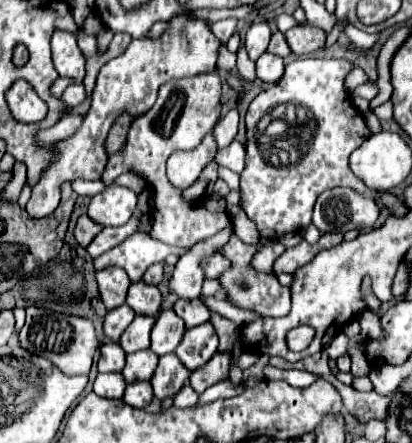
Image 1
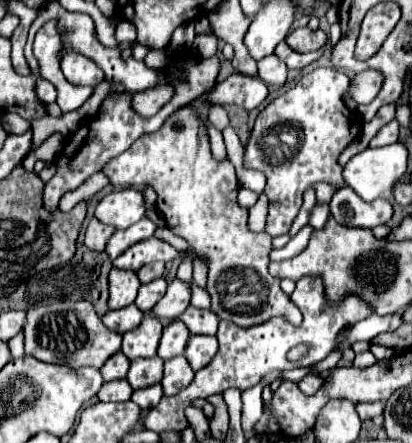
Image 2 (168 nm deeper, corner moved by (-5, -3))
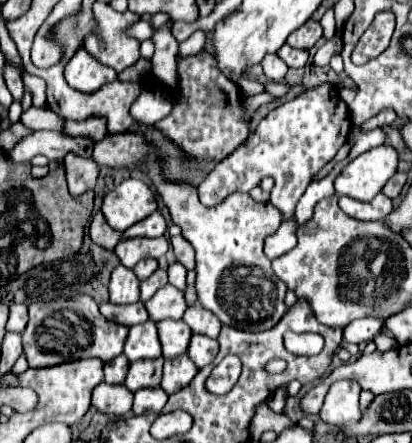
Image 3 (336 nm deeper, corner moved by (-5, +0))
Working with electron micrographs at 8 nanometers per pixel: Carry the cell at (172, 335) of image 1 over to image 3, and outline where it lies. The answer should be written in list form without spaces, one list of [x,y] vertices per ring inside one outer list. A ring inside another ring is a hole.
[[[159,321],[159,339],[163,345],[163,357],[179,357],[187,351],[189,339],[191,339],[191,329],[183,321]]]

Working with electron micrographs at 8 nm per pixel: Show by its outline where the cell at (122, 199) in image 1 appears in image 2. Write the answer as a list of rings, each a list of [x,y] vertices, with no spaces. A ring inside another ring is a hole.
[[[135,188],[113,190],[97,204],[95,216],[103,224],[109,224],[117,230],[125,230],[145,216],[143,194]]]

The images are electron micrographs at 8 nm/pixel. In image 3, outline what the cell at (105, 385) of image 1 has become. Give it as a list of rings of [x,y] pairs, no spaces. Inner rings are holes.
[[[99,383],[93,391],[93,405],[109,415],[127,415],[131,411],[133,403],[133,393],[127,391],[125,385],[109,385],[109,383]]]

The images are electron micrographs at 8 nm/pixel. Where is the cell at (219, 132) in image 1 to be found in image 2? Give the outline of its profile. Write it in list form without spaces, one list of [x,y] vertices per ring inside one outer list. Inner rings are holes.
[[[233,72],[227,80],[219,82],[208,95],[208,101],[214,105],[243,104],[247,110],[255,108],[267,98],[267,84],[257,76],[245,76]]]

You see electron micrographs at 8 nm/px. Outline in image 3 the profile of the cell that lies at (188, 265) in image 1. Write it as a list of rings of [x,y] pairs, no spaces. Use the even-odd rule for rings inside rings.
[[[165,285],[145,303],[145,307],[147,307],[149,319],[157,323],[163,319],[181,319],[187,309],[187,303],[183,293],[177,287]]]

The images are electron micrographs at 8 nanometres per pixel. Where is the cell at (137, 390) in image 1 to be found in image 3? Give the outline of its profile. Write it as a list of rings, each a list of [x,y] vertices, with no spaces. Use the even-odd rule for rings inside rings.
[[[161,387],[153,389],[139,389],[135,391],[135,401],[133,401],[133,413],[141,415],[147,411],[161,413],[163,405],[167,403],[167,393]]]

